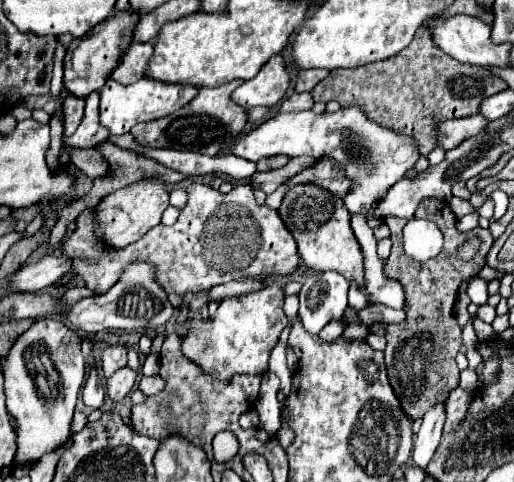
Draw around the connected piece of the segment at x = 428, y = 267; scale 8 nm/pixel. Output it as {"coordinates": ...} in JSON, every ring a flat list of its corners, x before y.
{"coordinates":[[424,199,418,205,418,211,414,213,414,217,436,223,444,235,444,247,436,257,432,257,426,263,412,261,404,255,404,249,402,249,402,227,406,225,406,221,394,219,394,217,386,219,386,225,392,231,392,253,386,261,386,275,390,279,398,279,404,285,406,321,388,325,386,329,388,345,386,345,384,355,386,355,390,383,406,415,410,415,412,419,420,419,430,409,430,403,434,403,434,395,440,395,442,391,448,393,458,387,460,369,454,359,462,345,462,337,460,337,462,329,458,327,456,317,454,317,454,303,456,303,460,285,482,271,486,245,482,245,476,257,470,261,460,261,456,257,456,247,472,233,458,231,456,215,446,201]]}

